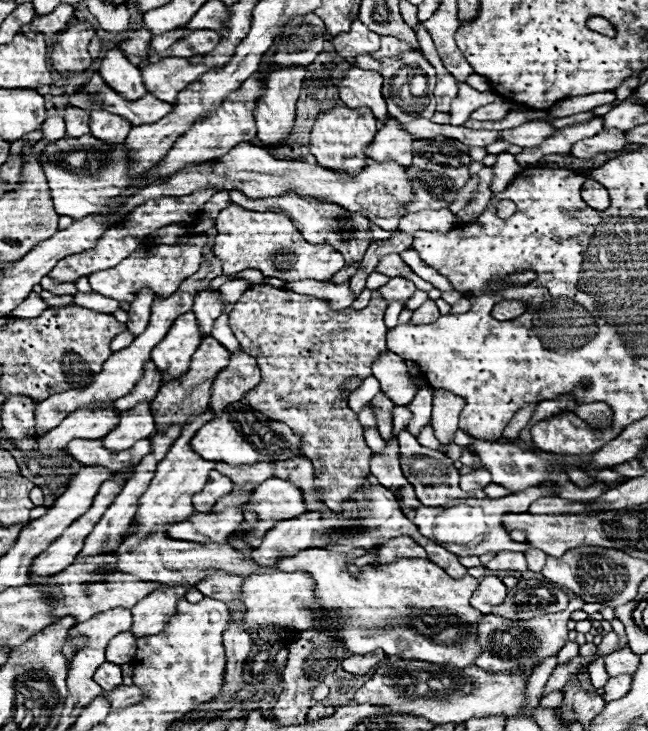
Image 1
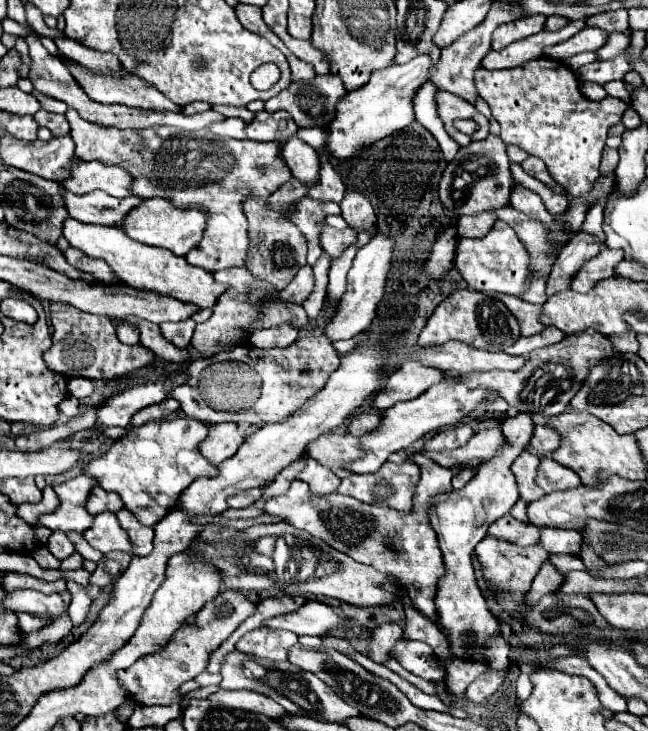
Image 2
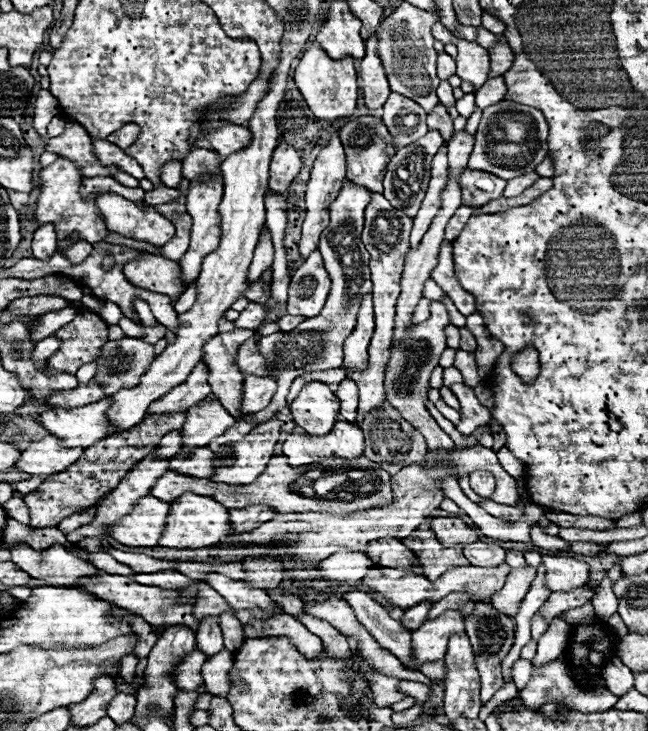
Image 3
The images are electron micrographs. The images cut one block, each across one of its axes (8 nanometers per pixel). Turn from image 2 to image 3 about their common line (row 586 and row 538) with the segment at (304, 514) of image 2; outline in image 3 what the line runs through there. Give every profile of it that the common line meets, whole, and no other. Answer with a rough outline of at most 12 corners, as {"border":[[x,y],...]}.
{"border":[[416,530],[404,544],[428,580],[468,566],[462,546],[444,548],[432,530]]}

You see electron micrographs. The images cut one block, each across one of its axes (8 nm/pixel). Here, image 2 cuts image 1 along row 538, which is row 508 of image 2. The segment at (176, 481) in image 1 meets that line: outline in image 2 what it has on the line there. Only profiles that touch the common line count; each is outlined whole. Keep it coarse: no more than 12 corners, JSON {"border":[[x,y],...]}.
{"border":[[186,416],[130,428],[82,472],[154,526],[218,472]]}

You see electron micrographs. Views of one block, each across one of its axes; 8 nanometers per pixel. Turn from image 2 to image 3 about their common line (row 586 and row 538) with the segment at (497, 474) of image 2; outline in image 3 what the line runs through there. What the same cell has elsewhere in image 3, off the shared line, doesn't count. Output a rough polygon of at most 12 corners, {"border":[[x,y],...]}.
{"border":[[432,518],[444,546],[472,544],[478,532],[462,518]]}

